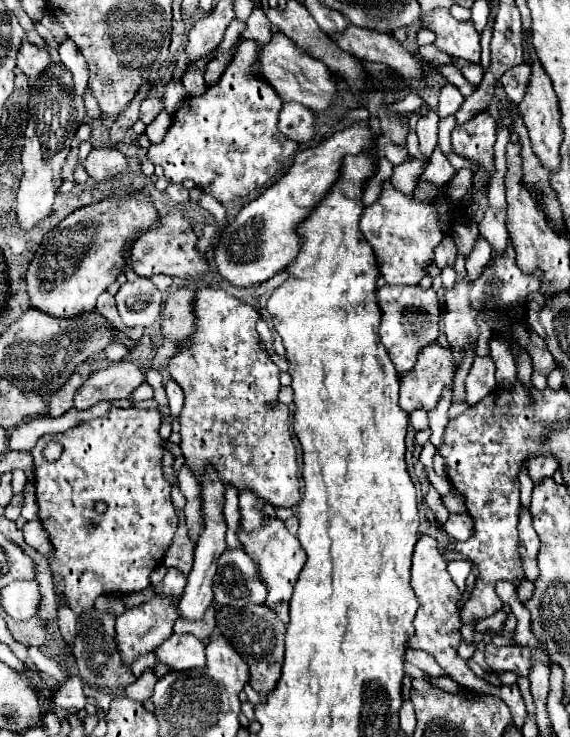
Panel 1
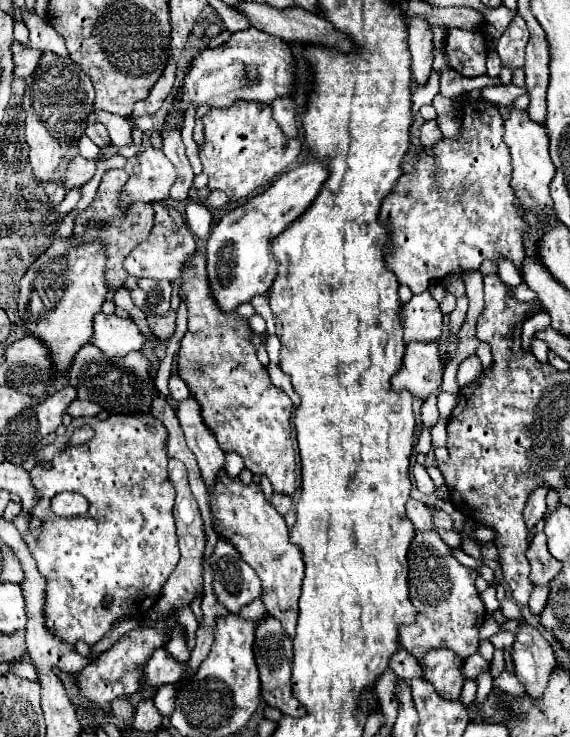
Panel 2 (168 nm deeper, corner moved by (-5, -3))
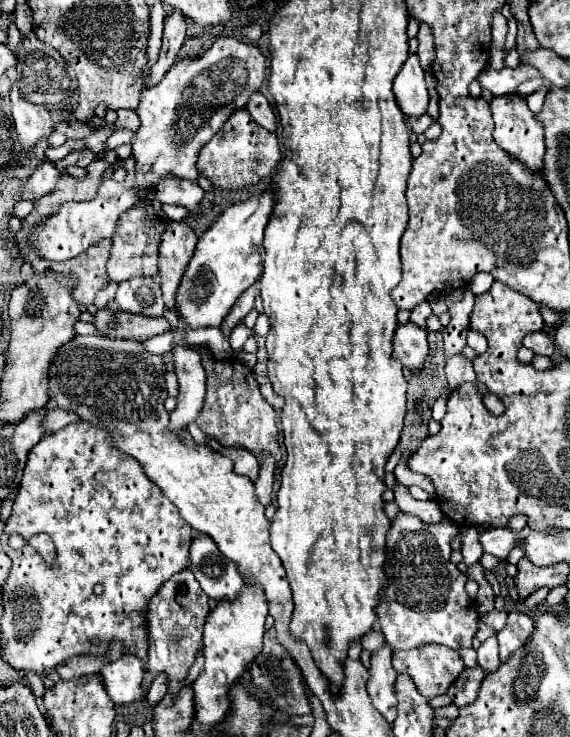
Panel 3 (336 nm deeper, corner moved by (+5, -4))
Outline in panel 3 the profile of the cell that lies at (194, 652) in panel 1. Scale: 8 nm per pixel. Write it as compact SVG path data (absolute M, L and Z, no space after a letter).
M122 657L110 665L106 665L100 671L104 689L108 693L108 697L116 703L132 703L142 699L142 677L144 677L144 669L142 669L142 661L138 661L138 657Z

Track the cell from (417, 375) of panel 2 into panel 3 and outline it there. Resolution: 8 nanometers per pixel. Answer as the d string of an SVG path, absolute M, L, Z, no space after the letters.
M414 323L398 325L392 341L394 341L394 359L402 361L402 365L412 371L418 371L428 355L426 329Z

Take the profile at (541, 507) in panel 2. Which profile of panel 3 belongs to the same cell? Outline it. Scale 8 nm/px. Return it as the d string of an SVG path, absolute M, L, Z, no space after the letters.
M508 527L492 529L492 533L486 531L486 533L480 535L484 551L494 555L494 557L498 557L498 559L506 559L508 557L508 553L514 547L514 539L516 539L516 533L512 533Z

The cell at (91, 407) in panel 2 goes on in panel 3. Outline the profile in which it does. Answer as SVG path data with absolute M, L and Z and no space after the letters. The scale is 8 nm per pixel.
M50 407L48 411L46 411L46 417L44 417L44 421L42 421L42 425L48 429L48 431L60 431L62 427L66 427L66 425L70 425L70 423L74 423L74 421L78 421L76 417L74 417L74 413L70 413L70 411L64 411L64 409L58 409L58 407Z

